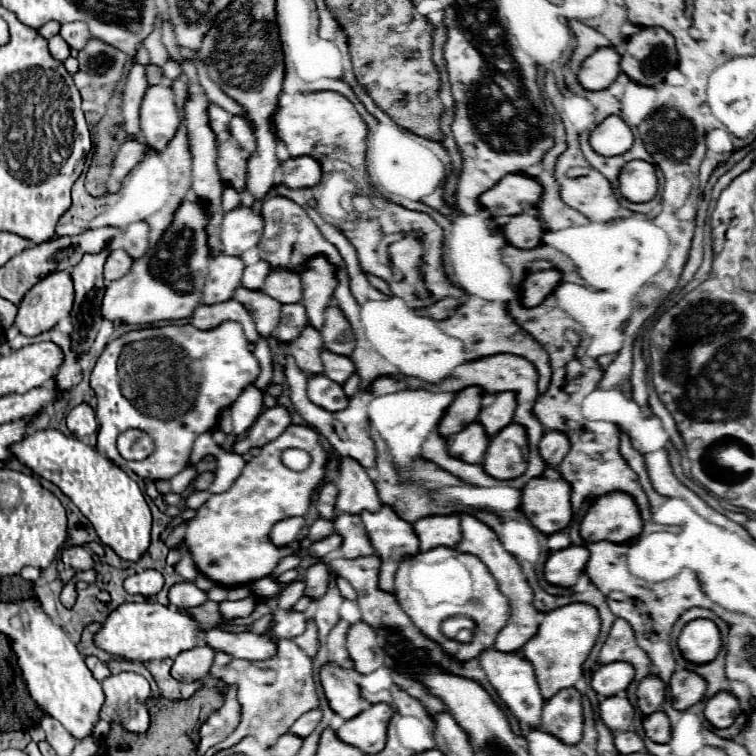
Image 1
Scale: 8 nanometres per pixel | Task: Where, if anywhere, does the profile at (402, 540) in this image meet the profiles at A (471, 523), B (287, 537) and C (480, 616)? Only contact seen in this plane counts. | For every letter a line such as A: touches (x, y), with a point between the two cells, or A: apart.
A: apart
B: apart
C: touches (397, 566)

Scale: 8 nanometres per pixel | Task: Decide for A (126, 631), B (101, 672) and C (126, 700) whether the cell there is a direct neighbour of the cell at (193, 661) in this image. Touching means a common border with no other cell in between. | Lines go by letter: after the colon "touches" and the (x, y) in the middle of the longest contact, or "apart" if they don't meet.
A: touches (188, 648)
B: apart
C: apart

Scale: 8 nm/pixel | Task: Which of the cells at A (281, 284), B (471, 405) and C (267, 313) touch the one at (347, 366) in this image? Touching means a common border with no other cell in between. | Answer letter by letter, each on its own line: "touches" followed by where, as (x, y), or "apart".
A: apart
B: apart
C: apart

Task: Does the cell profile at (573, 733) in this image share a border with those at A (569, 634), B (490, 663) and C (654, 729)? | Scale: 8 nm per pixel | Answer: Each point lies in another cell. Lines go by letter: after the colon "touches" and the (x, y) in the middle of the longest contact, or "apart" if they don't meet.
A: touches (560, 690)
B: touches (541, 712)
C: apart

